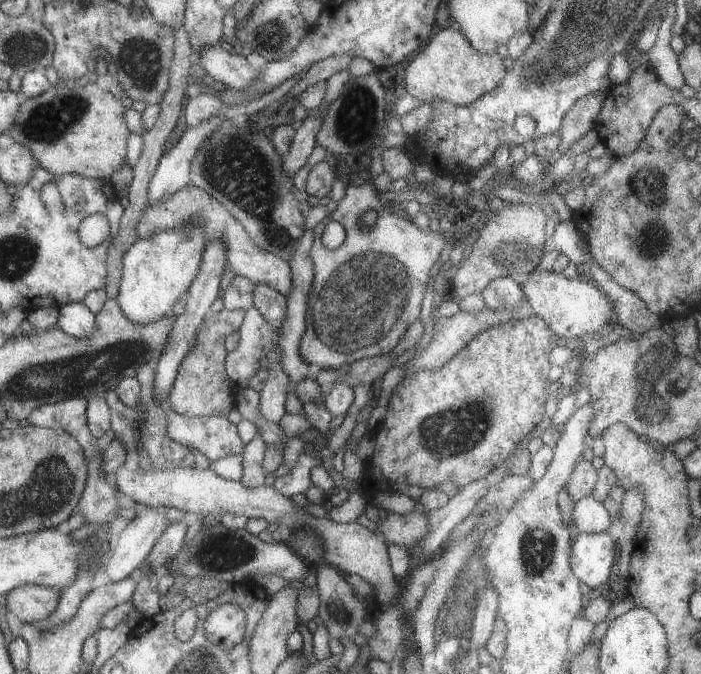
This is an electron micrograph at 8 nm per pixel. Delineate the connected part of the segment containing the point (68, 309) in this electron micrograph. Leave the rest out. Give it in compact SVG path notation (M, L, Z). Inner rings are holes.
M67 302L57 310L57 328L73 338L89 336L95 330L95 316L83 306L83 302Z

